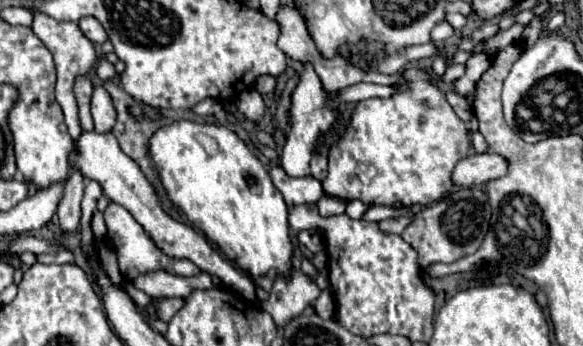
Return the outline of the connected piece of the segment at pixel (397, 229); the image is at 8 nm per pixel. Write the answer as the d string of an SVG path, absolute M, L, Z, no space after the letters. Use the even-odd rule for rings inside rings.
M399 216L399 218L381 220L379 222L379 230L387 232L387 234L401 234L409 222L411 222L411 216Z

